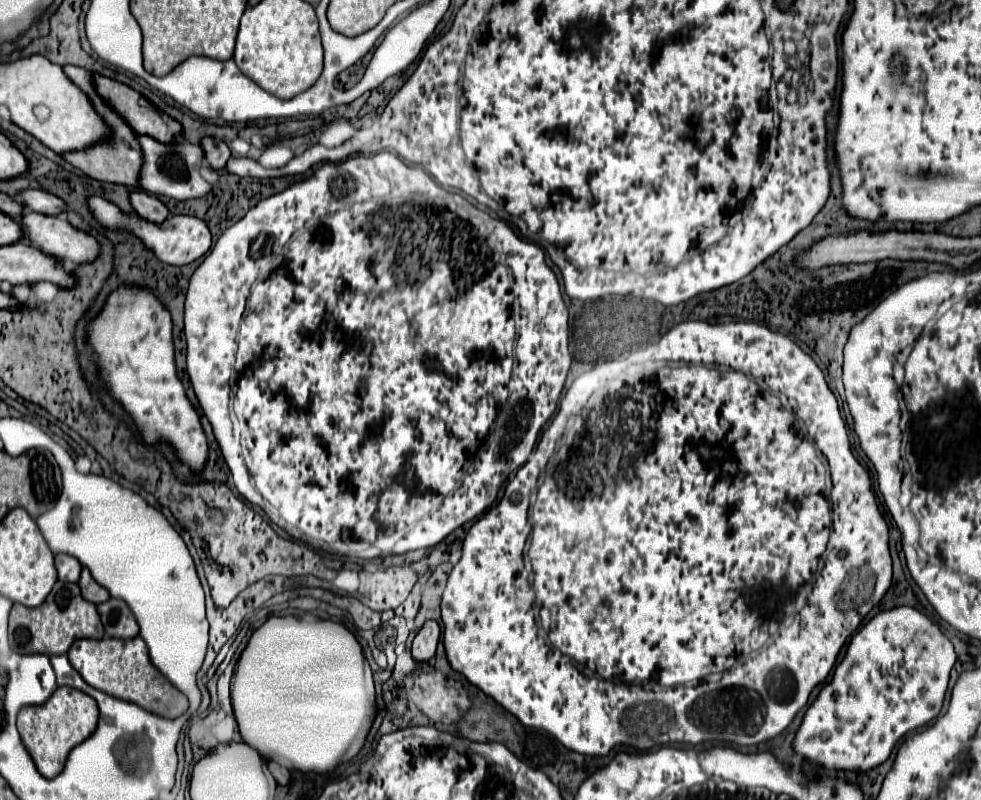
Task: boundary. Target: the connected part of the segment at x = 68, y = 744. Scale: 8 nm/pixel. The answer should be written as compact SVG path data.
M58 688L44 704L26 706L18 712L20 738L44 778L54 778L62 772L70 750L96 730L96 722L98 704L88 694L76 688Z

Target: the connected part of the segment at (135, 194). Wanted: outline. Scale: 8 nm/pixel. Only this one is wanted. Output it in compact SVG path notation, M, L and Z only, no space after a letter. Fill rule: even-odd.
M132 190L130 192L130 204L134 206L134 212L150 222L160 224L162 220L168 218L168 208L152 194L144 190Z

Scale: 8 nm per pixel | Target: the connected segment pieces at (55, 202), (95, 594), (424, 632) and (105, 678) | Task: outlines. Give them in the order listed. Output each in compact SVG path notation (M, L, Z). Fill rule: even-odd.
M26 188L18 194L20 202L24 202L24 208L26 210L32 210L32 212L40 212L40 214L50 214L50 216L56 216L60 212L66 210L64 202L60 198L56 198L54 194L48 194L44 190L34 190L34 188Z
M82 568L82 574L80 574L80 580L78 580L78 586L84 594L84 598L88 598L88 602L94 602L94 604L100 604L100 602L106 602L110 598L108 590L104 586L100 586L88 572L88 568Z
M434 620L426 622L418 630L418 634L416 634L414 642L412 642L412 658L416 662L428 662L436 654L438 640L440 640L440 626L438 626L438 622L434 622Z
M140 636L132 640L116 640L116 638L76 640L68 650L68 660L90 686L114 698L134 702L144 710L164 718L178 718L188 710L188 698L180 690L176 690L150 662L148 648Z

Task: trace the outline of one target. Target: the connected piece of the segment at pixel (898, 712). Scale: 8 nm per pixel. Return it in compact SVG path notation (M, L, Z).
M900 606L878 612L850 640L846 656L834 670L832 680L822 686L816 700L808 706L798 734L792 742L794 754L806 762L814 762L820 768L830 770L868 772L884 764L890 758L896 742L906 732L930 724L940 714L954 662L956 654L952 642L940 632L934 622L930 622L918 610Z

